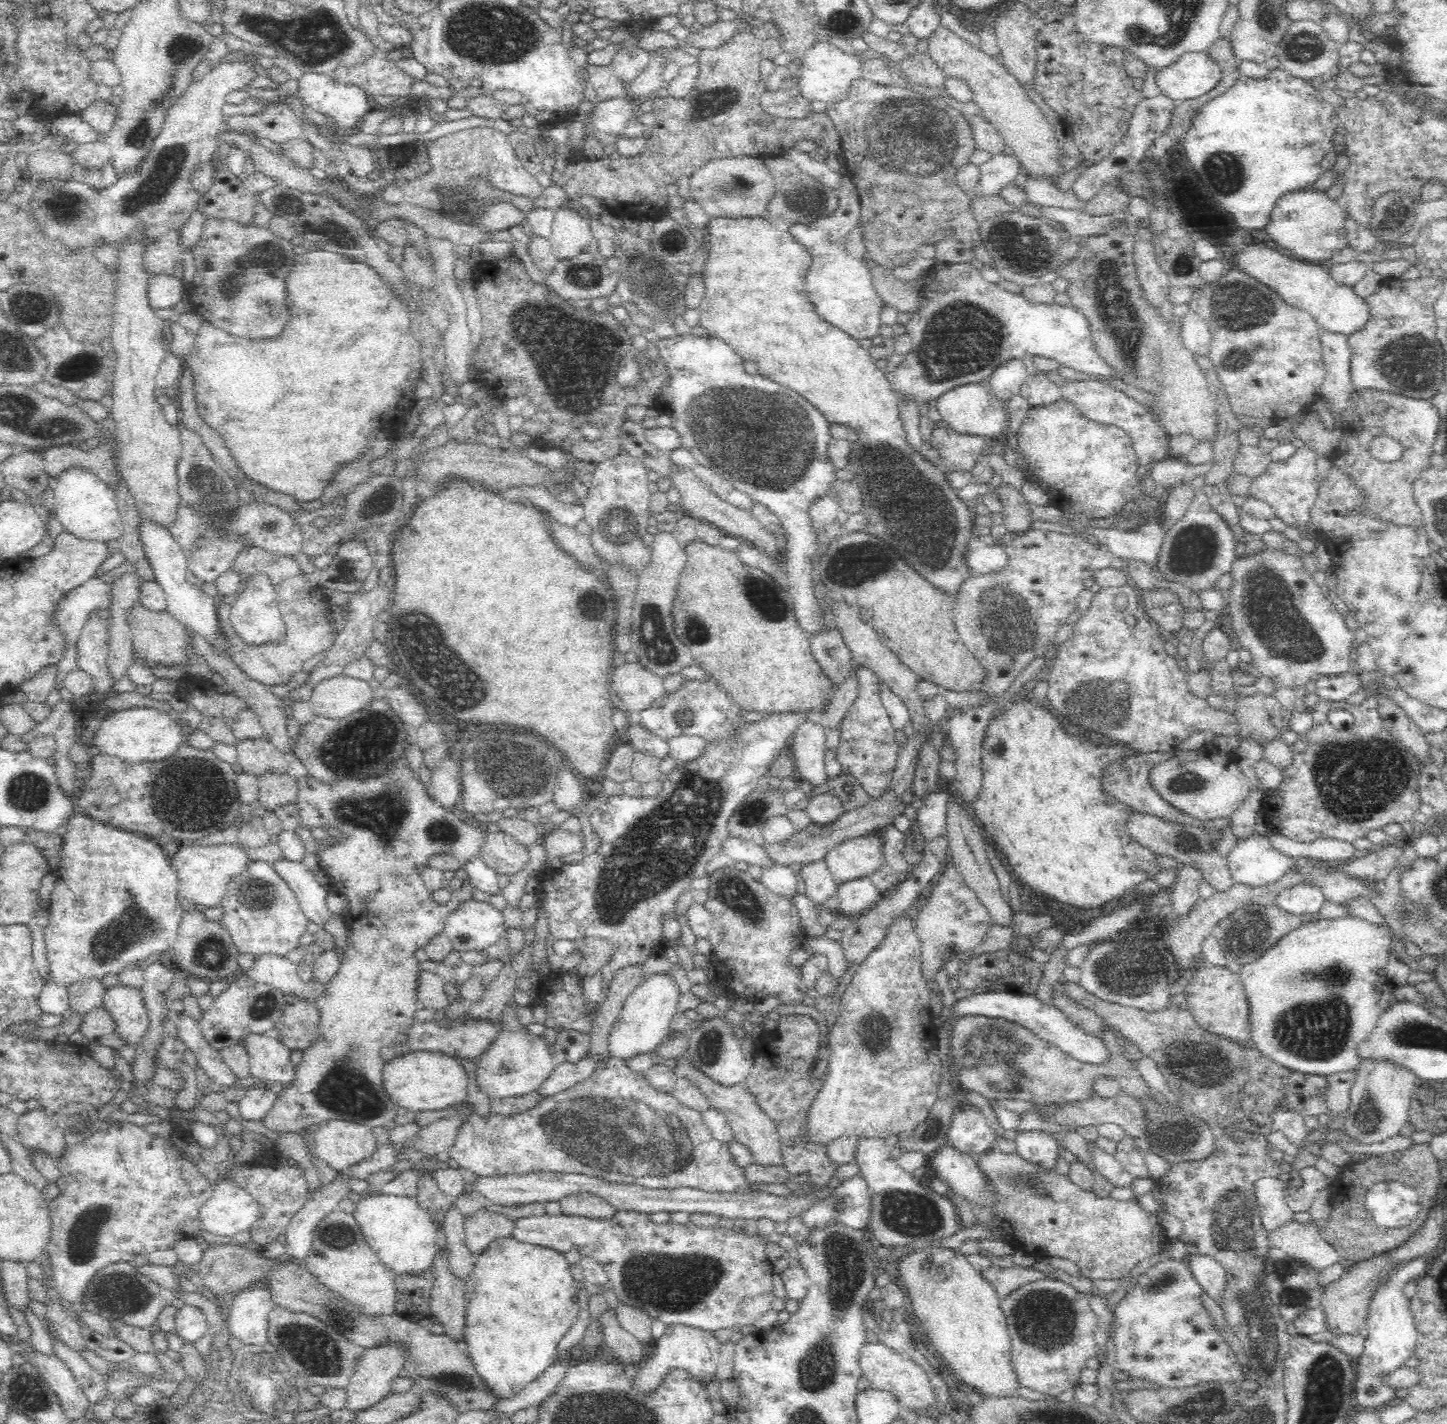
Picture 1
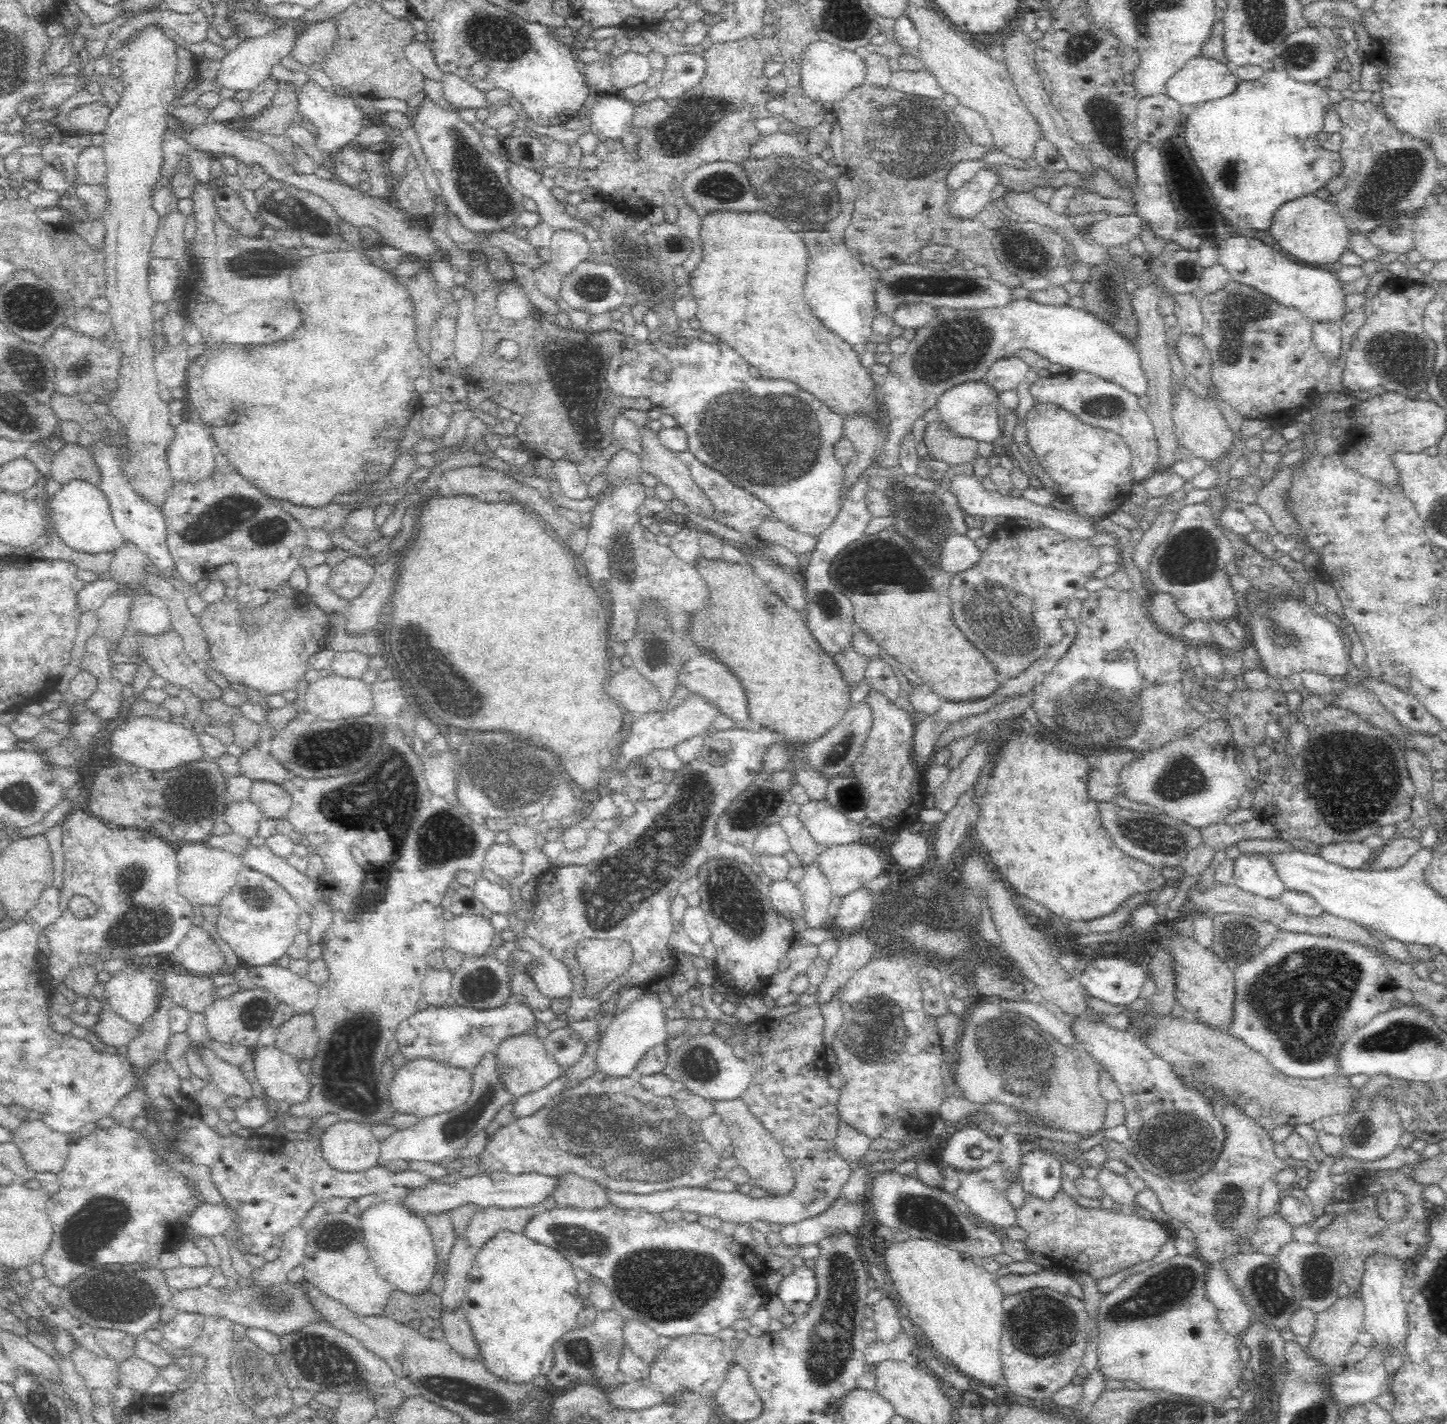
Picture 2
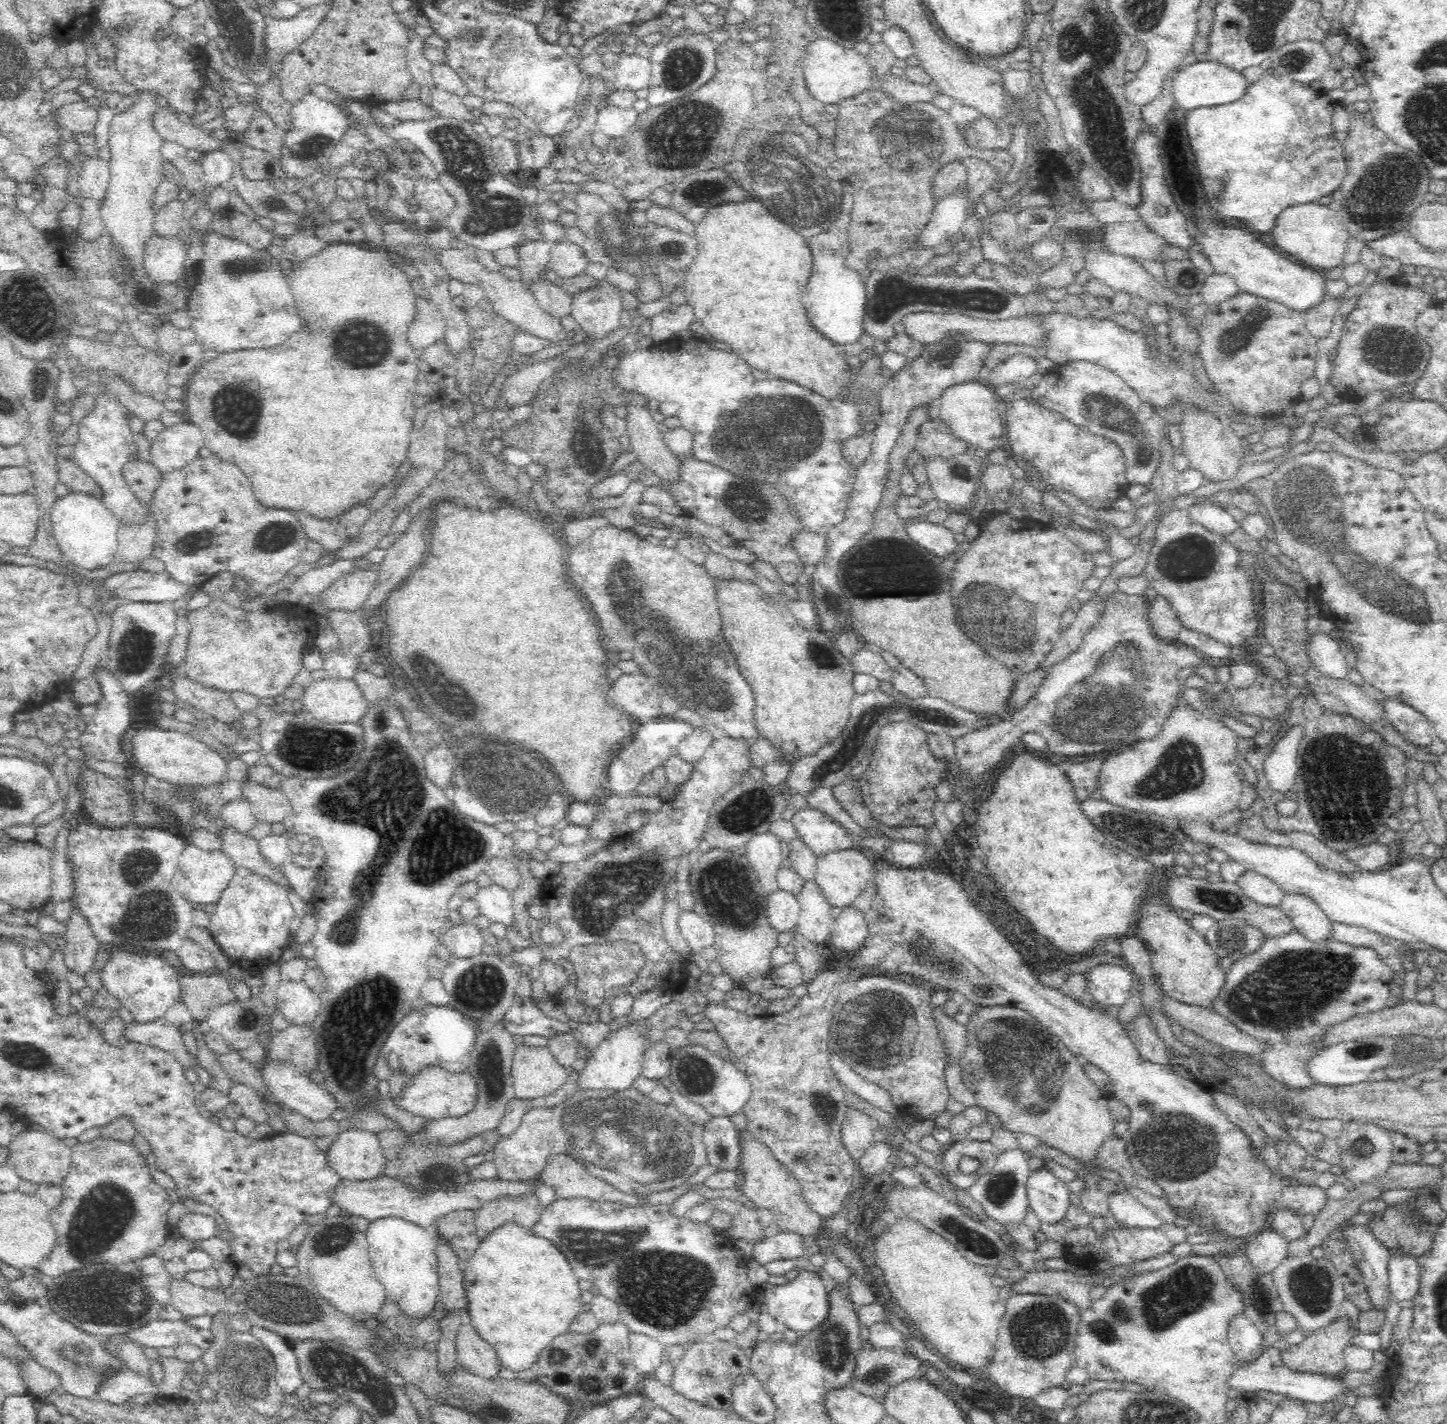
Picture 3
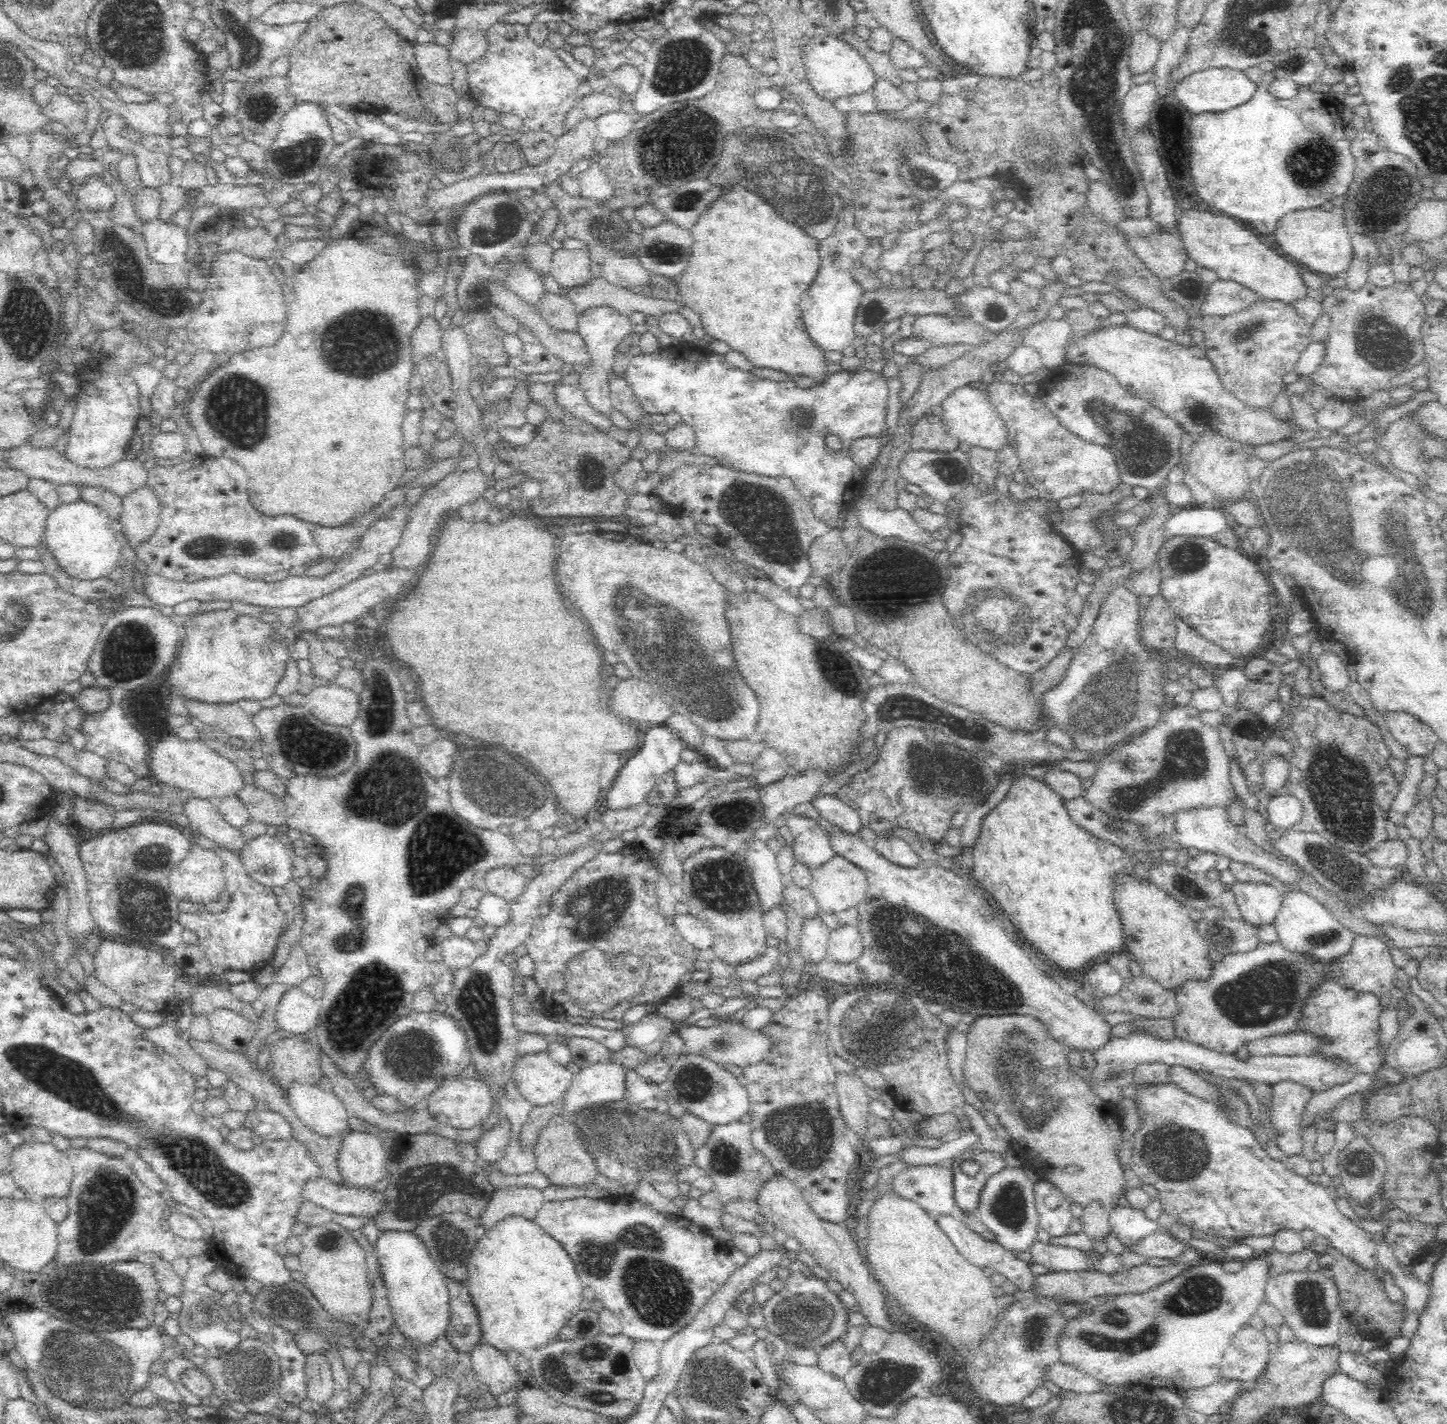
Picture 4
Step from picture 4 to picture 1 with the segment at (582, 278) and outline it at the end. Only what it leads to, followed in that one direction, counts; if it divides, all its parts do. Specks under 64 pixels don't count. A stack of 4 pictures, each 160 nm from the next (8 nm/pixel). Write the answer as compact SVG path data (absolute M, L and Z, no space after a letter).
M567 204L553 214L551 235L547 238L558 262L574 258L594 239L586 218Z

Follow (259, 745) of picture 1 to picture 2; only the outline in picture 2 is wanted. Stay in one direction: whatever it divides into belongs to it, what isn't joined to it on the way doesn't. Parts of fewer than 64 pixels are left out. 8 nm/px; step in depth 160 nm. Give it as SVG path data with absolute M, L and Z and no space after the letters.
M255 746L245 750L244 754L239 758L239 765L243 775L252 780L260 779L261 781L270 781L279 785L290 777L276 759L272 758L268 752L260 752Z

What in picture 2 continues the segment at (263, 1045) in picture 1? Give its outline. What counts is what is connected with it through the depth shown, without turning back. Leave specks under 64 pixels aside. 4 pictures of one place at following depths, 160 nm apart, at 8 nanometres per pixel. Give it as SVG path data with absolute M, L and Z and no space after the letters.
M275 1046L254 1049L256 1081L264 1089L263 1097L272 1103L284 1102L290 1106L304 1104L311 1095L309 1077L302 1074L292 1055L280 1052Z

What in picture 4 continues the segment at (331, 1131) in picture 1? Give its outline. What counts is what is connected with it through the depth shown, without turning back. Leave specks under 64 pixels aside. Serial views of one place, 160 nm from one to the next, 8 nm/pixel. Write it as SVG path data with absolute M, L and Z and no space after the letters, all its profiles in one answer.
M364 1130L352 1131L343 1138L337 1163L348 1186L366 1190L388 1178L392 1155L382 1145L376 1134Z

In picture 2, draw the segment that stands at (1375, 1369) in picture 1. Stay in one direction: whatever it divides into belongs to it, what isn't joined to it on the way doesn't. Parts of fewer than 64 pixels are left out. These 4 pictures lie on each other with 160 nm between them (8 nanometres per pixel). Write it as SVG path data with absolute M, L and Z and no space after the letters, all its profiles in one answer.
M1384 1252L1368 1254L1364 1260L1364 1272L1359 1292L1365 1310L1364 1330L1374 1336L1375 1345L1383 1345L1392 1352L1404 1342L1404 1338L1407 1336L1406 1304L1400 1297L1400 1290L1402 1290L1401 1263L1404 1262Z

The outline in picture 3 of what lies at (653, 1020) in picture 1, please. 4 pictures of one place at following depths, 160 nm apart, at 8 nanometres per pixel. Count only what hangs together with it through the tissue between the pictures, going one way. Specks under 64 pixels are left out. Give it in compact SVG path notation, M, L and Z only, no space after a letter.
M634 1023L628 1028L614 1032L608 1040L603 1040L592 1050L585 1067L578 1074L578 1080L576 1080L578 1091L622 1092L631 1088L634 1079L640 1075L640 1058L645 1051L641 1032L637 1030L638 1026L638 1023Z

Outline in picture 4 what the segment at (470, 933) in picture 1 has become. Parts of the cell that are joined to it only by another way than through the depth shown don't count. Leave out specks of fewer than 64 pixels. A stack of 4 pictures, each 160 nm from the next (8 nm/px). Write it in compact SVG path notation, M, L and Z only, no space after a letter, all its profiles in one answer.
M458 935L444 939L440 948L444 966L454 972L470 968L478 960L483 950L482 945L475 944L465 936L458 938Z

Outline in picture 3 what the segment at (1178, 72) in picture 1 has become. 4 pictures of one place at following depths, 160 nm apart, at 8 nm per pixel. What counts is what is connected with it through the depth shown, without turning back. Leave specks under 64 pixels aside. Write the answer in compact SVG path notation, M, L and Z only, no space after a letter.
M1197 60L1196 64L1184 68L1178 76L1174 76L1173 97L1175 104L1178 104L1185 113L1197 108L1206 108L1206 106L1220 106L1220 104L1236 102L1246 94L1250 85L1240 71L1231 70L1215 62Z

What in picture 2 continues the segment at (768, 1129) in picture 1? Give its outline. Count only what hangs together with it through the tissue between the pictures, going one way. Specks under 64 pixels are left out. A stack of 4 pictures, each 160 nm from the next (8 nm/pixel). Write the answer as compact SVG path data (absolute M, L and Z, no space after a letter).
M740 1099L730 1102L714 1103L715 1112L722 1115L729 1125L729 1135L733 1142L733 1156L736 1166L742 1167L747 1174L752 1190L759 1193L765 1200L781 1200L795 1188L795 1174L789 1160L785 1158L782 1147L770 1133L750 1116L746 1105Z

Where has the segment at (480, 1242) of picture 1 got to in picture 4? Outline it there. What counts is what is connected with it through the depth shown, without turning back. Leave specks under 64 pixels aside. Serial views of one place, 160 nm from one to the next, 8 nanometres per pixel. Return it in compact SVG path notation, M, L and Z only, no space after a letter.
M508 1186L496 1189L483 1216L486 1230L504 1217L524 1215L534 1219L546 1201L543 1190L538 1188Z

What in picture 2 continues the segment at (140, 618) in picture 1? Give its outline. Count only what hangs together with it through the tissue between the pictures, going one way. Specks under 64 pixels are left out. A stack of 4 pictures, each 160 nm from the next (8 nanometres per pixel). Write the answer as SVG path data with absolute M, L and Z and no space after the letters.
M174 630L155 637L134 638L133 641L139 645L139 652L145 656L154 674L162 676L167 684L192 693L201 704L221 701L223 689L216 685L208 673L189 656L183 647L182 637Z

